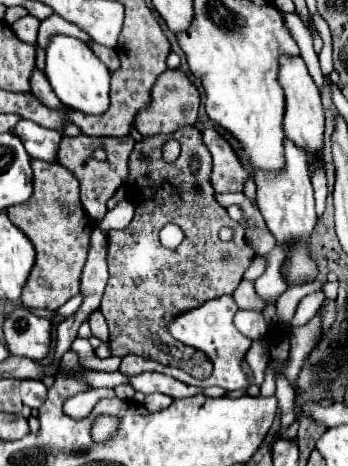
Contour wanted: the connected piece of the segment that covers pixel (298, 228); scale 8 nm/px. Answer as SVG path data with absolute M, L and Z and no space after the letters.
M284 139L284 153L286 153L286 169L278 173L258 173L254 169L254 181L258 187L258 209L276 237L276 241L290 241L288 261L284 265L284 277L288 283L304 283L308 277L316 277L318 269L316 263L308 257L306 241L314 231L314 223L318 219L314 209L314 191L310 183L310 169L308 169L308 155L302 147L294 145L290 139Z

